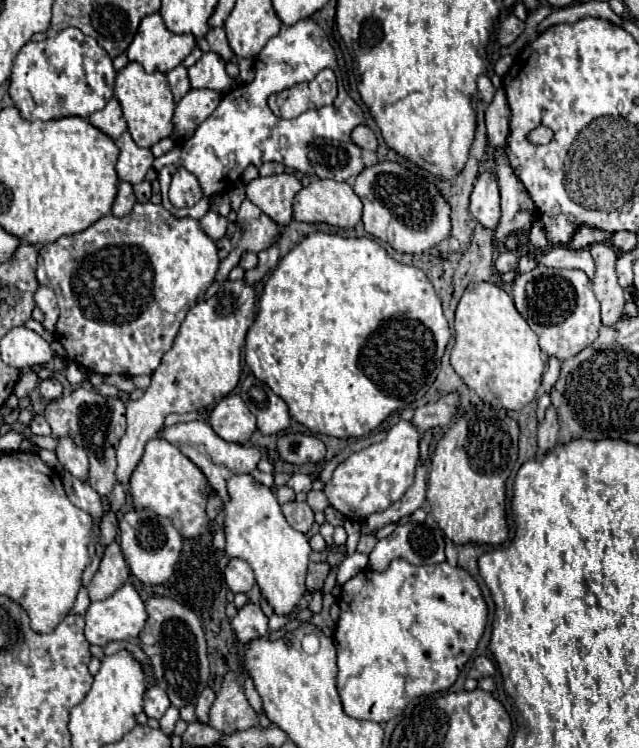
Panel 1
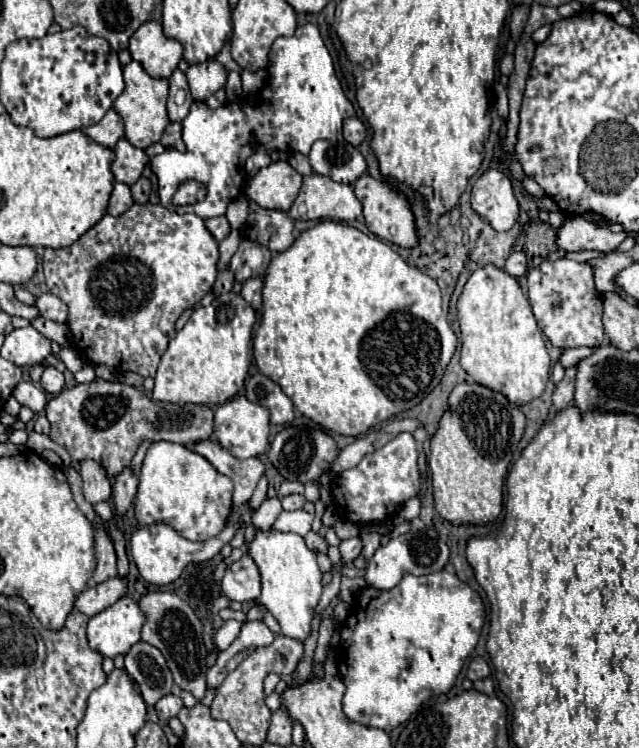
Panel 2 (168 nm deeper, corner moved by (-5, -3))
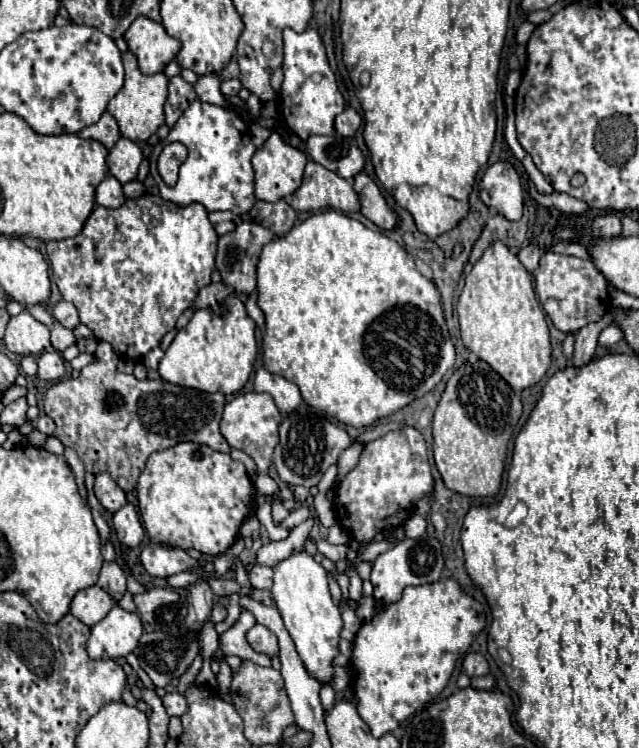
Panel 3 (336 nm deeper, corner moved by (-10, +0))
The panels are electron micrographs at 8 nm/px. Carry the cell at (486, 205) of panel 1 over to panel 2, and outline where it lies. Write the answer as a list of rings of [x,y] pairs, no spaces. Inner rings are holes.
[[[490,169],[472,187],[472,209],[496,231],[508,231],[518,219],[518,201],[508,175]]]

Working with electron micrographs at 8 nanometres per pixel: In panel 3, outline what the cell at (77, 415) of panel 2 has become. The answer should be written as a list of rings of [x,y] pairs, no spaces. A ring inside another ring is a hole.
[[[99,342],[95,362],[85,366],[79,378],[57,380],[45,394],[43,408],[55,420],[55,436],[79,454],[87,472],[109,472],[125,492],[131,492],[153,452],[183,440],[207,444],[217,452],[231,450],[219,432],[225,394],[191,390],[165,380],[137,380],[133,374],[119,372],[117,362],[113,348]]]

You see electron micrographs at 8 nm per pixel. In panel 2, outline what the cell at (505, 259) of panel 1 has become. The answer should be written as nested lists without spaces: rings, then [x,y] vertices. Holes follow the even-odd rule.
[[[516,251],[510,253],[504,271],[506,271],[508,275],[512,275],[512,277],[522,277],[522,275],[526,275],[526,271],[528,271],[526,255],[524,255],[524,253],[516,253]]]

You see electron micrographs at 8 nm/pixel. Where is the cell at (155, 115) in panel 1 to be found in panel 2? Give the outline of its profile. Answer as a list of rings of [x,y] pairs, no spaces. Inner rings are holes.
[[[136,61],[124,65],[124,81],[126,87],[122,91],[122,95],[114,101],[114,109],[118,111],[118,115],[124,119],[124,127],[126,127],[126,139],[140,149],[146,149],[154,143],[158,143],[164,135],[164,129],[170,123],[168,117],[168,109],[166,109],[166,99],[168,99],[168,79],[154,79],[150,77],[144,67]]]

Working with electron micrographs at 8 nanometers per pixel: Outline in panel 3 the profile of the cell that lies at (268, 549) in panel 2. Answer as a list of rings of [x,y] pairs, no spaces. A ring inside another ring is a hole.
[[[299,550],[291,558],[279,562],[275,566],[273,576],[273,602],[279,608],[285,628],[289,630],[297,654],[301,656],[305,670],[321,684],[331,686],[335,676],[333,660],[339,656],[339,634],[343,628],[341,612],[333,604],[329,586],[327,586],[327,572],[321,564],[317,564],[307,552]]]

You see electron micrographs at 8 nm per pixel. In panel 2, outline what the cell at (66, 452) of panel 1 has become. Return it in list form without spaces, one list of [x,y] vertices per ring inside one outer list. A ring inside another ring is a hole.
[[[84,459],[80,461],[80,475],[82,475],[82,491],[84,497],[96,505],[100,501],[108,501],[112,497],[112,485],[110,479],[106,475],[106,471],[102,469],[100,463],[92,461],[92,459]]]

